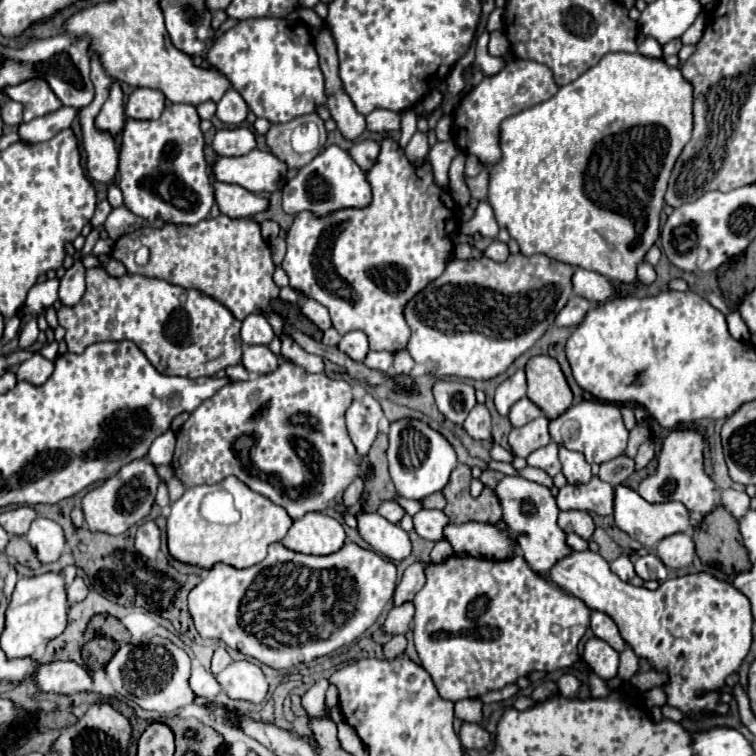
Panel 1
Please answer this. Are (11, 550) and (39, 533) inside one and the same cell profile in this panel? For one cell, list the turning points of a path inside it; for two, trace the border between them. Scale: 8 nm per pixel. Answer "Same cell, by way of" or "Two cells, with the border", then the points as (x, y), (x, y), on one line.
Two cells, with the border (24, 536), (24, 539), (30, 544), (41, 564)

